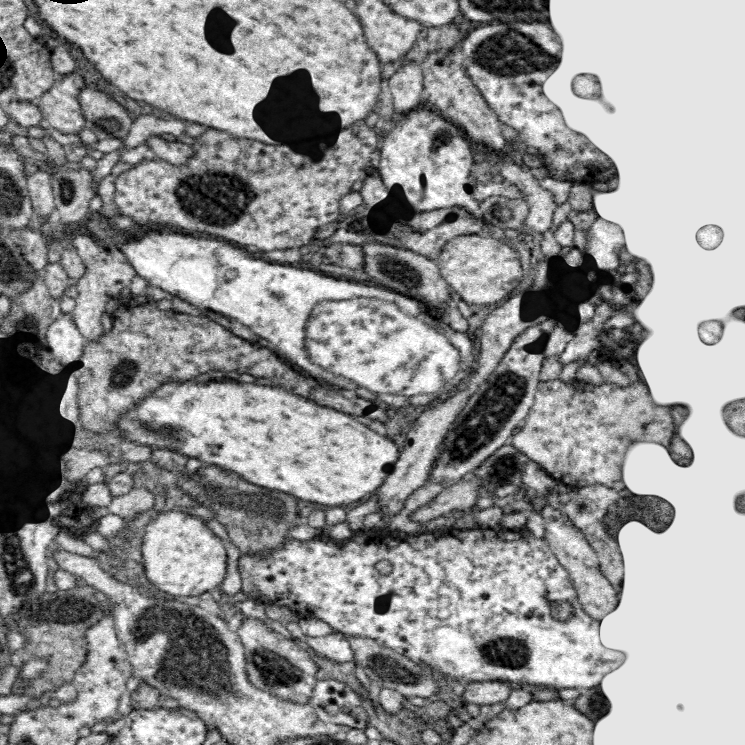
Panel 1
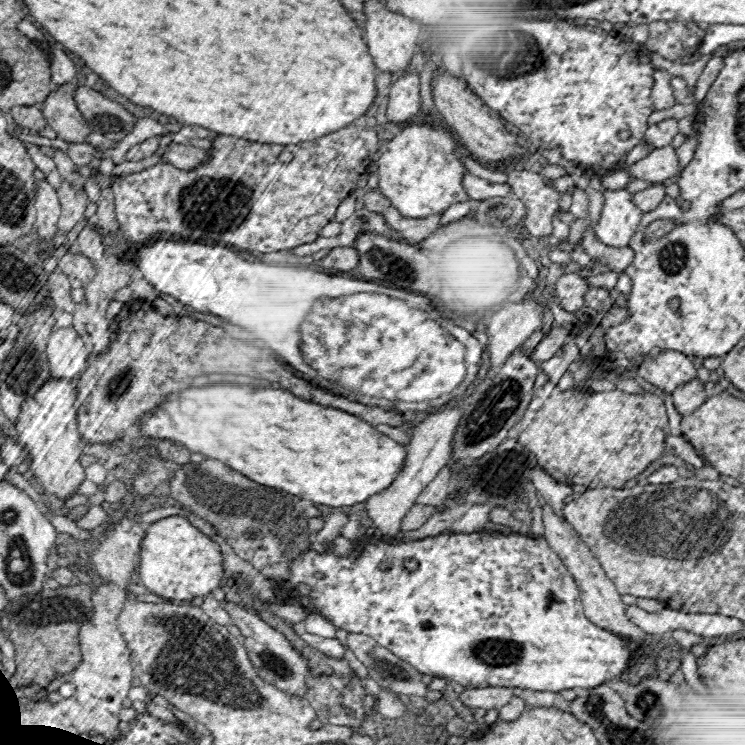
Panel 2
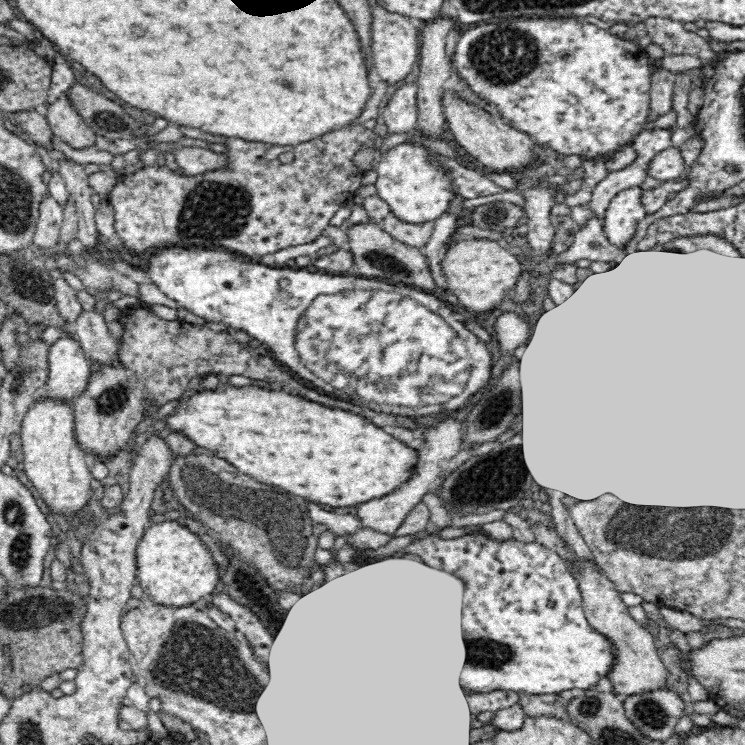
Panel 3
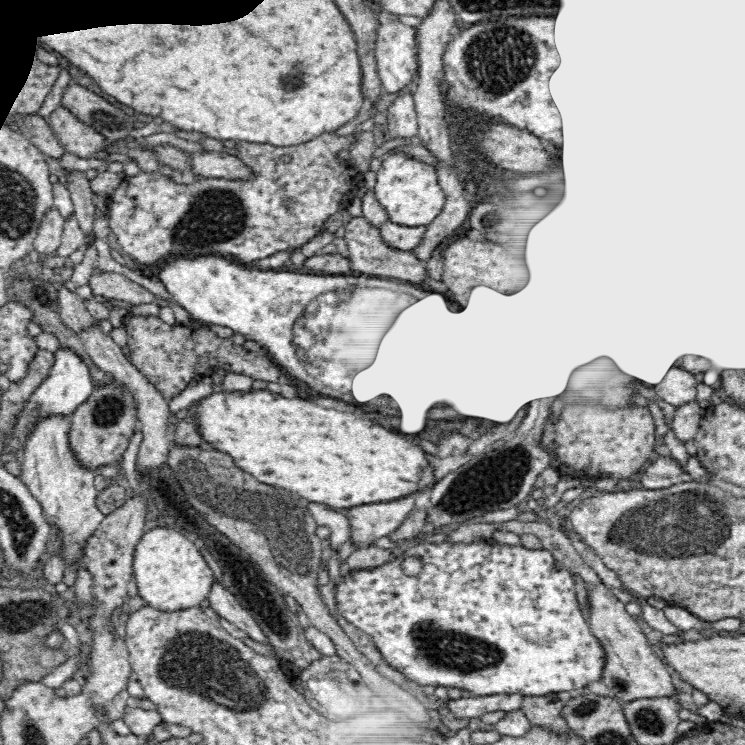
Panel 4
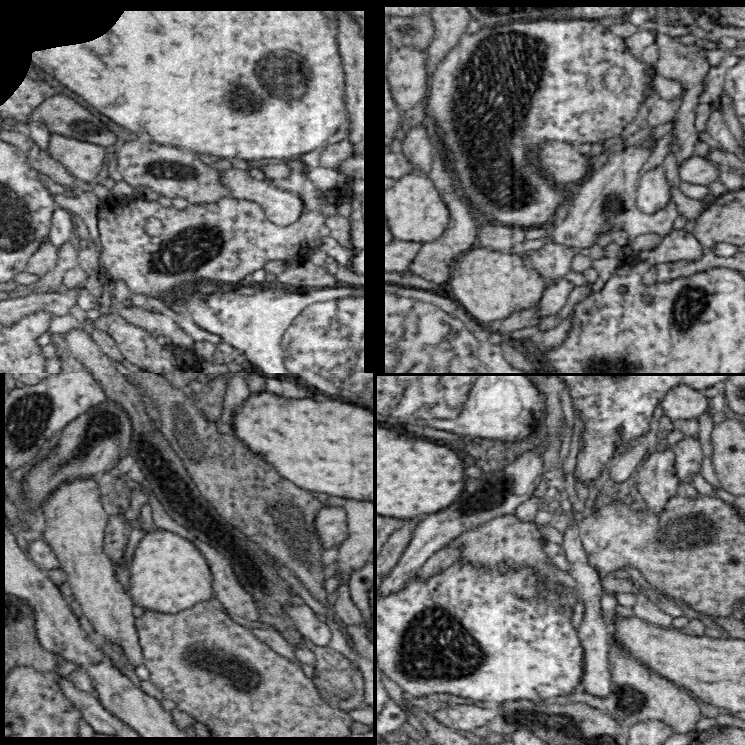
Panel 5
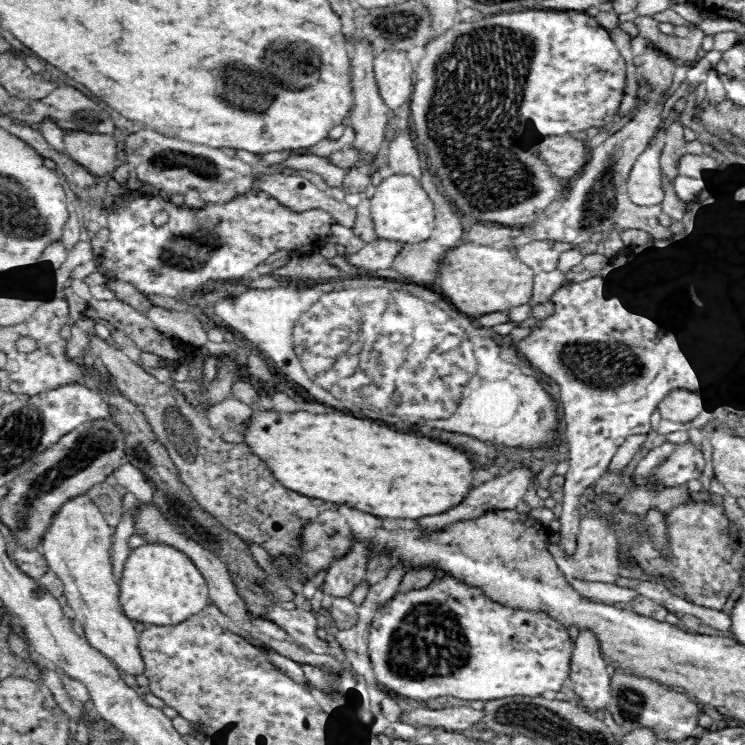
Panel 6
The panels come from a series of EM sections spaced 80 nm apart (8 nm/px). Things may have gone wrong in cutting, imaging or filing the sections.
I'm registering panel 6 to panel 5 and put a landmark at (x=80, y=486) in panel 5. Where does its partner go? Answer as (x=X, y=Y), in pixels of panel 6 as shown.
(x=76, y=494)

